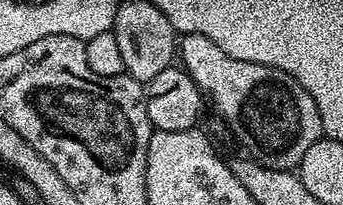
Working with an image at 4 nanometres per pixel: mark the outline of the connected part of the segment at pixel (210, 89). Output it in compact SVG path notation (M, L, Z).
M194 32L180 37L179 60L190 78L201 87L202 93L207 94L208 99L209 96L213 99L218 114L225 119L225 124L233 131L234 138L246 148L244 151L264 168L284 172L296 169L303 154L307 154L307 149L322 139L321 119L315 106L315 98L311 98L311 94L307 94L307 90L303 90L303 86L299 86L299 82L295 82L291 74L271 66L231 58L231 54L219 50L219 46L211 42L211 38L203 38L203 34Z

